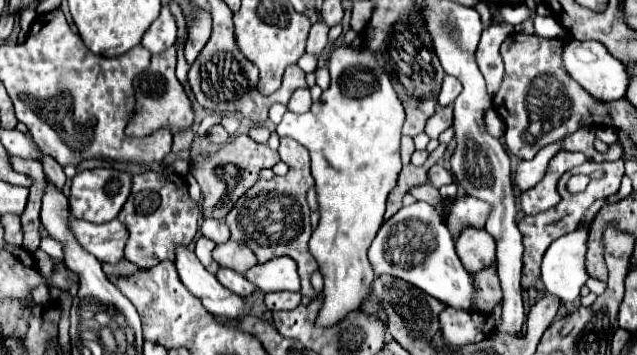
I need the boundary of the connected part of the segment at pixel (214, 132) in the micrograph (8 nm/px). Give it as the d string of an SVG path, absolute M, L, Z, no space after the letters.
M217 124L208 130L207 137L212 143L222 144L229 139L229 134L221 124Z

